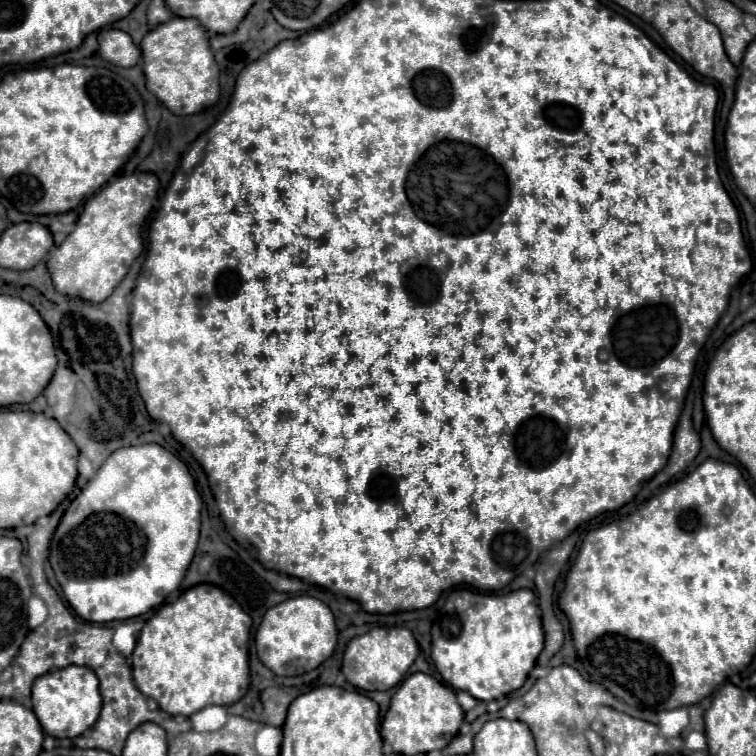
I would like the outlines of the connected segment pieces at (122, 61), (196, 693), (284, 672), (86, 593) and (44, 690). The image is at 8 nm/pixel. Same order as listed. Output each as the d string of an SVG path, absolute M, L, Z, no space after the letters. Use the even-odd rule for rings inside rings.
M120 29L98 31L98 43L100 57L120 67L134 67L142 57L140 49L132 43L132 37Z
M200 583L186 589L174 603L162 605L142 627L132 653L132 675L136 687L158 701L160 709L170 715L190 717L208 705L232 705L240 701L250 685L248 642L252 617L232 601L220 587Z
M308 595L286 599L280 605L268 609L256 631L258 659L280 677L294 677L316 669L326 659L330 659L336 641L338 629L332 611L328 609L326 603Z
M146 443L146 445L136 445L136 447L124 447L114 451L98 469L96 477L92 481L88 481L88 485L84 487L84 491L78 495L76 503L72 507L68 507L66 515L62 517L52 543L50 543L50 565L56 573L56 579L64 591L66 601L70 603L70 607L76 611L78 617L82 617L84 621L92 621L92 623L108 623L108 621L122 621L122 619L132 619L138 615L144 615L146 611L158 607L164 603L164 599L178 589L192 557L198 545L198 533L200 533L200 509L202 509L202 499L196 491L196 483L194 477L190 475L188 467L174 457L168 449L164 449L158 443Z
M78 665L48 671L46 675L40 675L32 685L32 705L42 729L50 737L78 737L82 735L82 731L90 729L96 723L102 709L98 677L96 673L92 673L92 669Z

